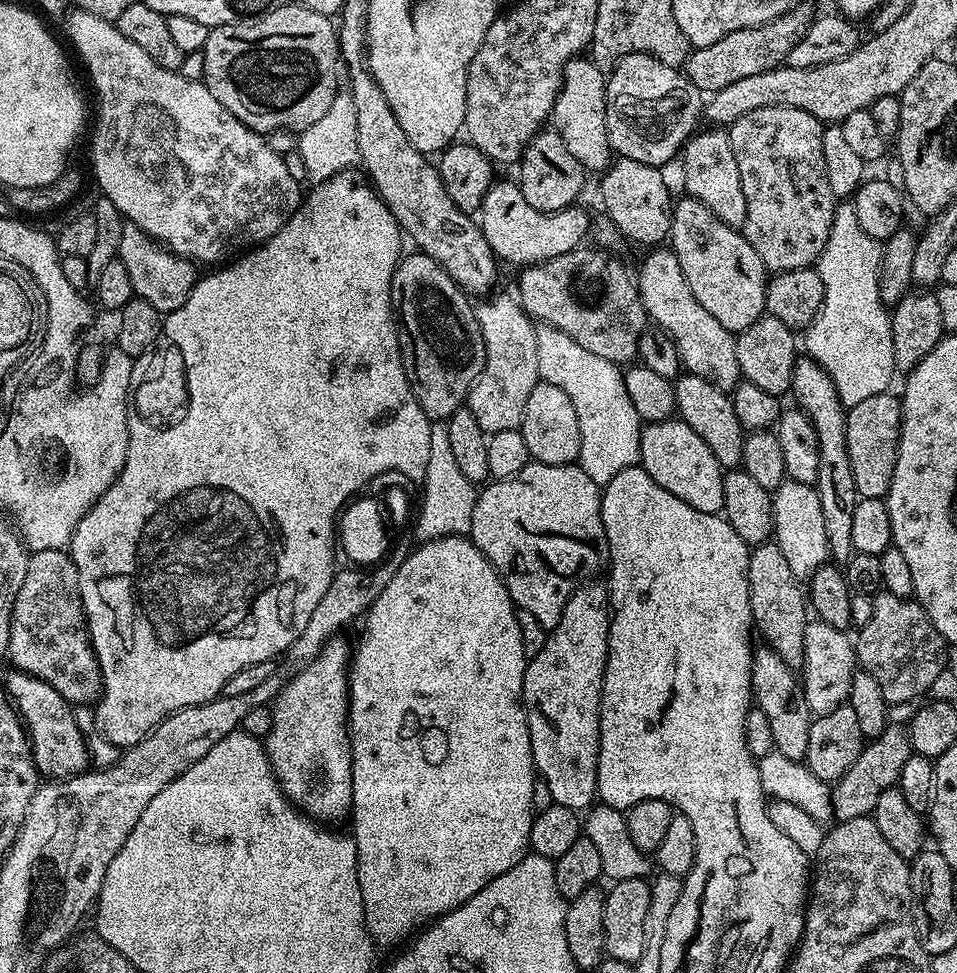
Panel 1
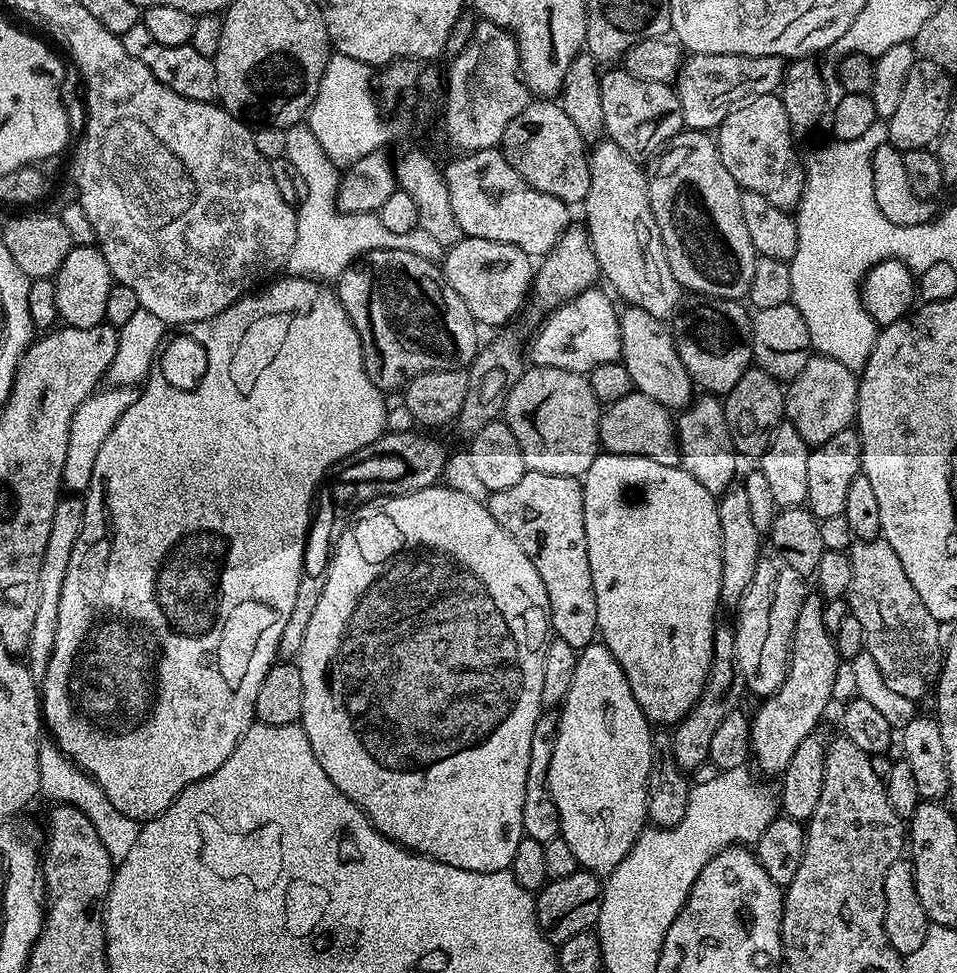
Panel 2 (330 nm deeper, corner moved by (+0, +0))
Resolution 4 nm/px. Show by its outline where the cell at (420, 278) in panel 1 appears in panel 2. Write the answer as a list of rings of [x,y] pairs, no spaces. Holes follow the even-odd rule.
[[[410,250],[368,252],[341,274],[334,291],[358,330],[366,374],[385,394],[403,389],[418,374],[467,369],[476,357],[476,319],[454,286],[446,282],[437,261],[410,254]]]

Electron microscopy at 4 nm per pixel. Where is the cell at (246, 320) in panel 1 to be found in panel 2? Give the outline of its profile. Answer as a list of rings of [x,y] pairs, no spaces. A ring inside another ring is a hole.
[[[288,274],[285,277],[285,280],[280,280],[281,278],[273,279],[267,286],[234,301],[229,308],[222,310],[222,314],[218,314],[209,320],[194,322],[190,326],[191,336],[204,347],[208,359],[206,374],[202,378],[202,382],[198,387],[191,388],[187,392],[170,386],[170,382],[165,380],[149,379],[139,389],[137,401],[118,418],[117,425],[107,435],[106,442],[102,443],[98,458],[95,459],[88,489],[82,496],[84,521],[82,522],[80,537],[74,546],[74,554],[70,554],[70,566],[66,566],[66,582],[62,582],[62,602],[58,602],[58,630],[54,634],[54,654],[50,654],[46,674],[39,685],[42,697],[42,720],[47,731],[48,728],[52,731],[51,739],[82,771],[88,776],[92,776],[98,782],[98,786],[102,786],[106,798],[110,798],[110,803],[117,810],[122,810],[122,814],[126,814],[138,822],[153,820],[155,816],[162,814],[172,805],[174,798],[178,798],[178,794],[182,794],[182,790],[186,790],[186,786],[214,774],[214,770],[218,770],[218,766],[222,766],[222,762],[226,762],[226,758],[230,758],[230,754],[234,754],[234,746],[238,746],[242,734],[246,734],[246,730],[256,720],[258,686],[262,686],[262,678],[266,678],[266,674],[271,670],[273,664],[277,663],[278,642],[282,638],[282,630],[286,630],[286,622],[290,619],[290,610],[294,610],[294,597],[298,594],[298,578],[302,578],[304,573],[302,554],[304,553],[304,543],[308,540],[308,525],[312,523],[314,515],[314,497],[333,466],[355,457],[358,450],[370,446],[370,442],[374,442],[379,436],[383,436],[388,427],[389,405],[384,404],[384,400],[386,400],[385,393],[376,388],[374,382],[370,382],[370,374],[366,374],[364,359],[362,358],[362,342],[358,338],[358,330],[354,330],[354,326],[350,322],[346,310],[341,306],[335,291],[327,283],[310,280],[306,276]]]

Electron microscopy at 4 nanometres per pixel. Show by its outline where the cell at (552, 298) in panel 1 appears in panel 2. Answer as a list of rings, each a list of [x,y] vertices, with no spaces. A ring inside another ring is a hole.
[[[464,236],[445,251],[442,267],[446,282],[454,286],[458,298],[466,302],[466,310],[480,326],[506,323],[523,306],[524,295],[528,296],[533,287],[533,257],[506,242]]]

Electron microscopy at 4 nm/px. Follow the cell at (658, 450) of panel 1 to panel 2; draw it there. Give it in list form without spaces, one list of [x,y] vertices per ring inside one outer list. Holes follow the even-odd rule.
[[[633,390],[626,398],[607,405],[600,414],[600,446],[603,451],[650,458],[662,466],[680,467],[680,443],[676,441],[673,413],[654,398]]]

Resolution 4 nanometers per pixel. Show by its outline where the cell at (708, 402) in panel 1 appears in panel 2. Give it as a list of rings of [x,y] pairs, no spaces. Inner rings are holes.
[[[625,307],[620,312],[620,360],[630,373],[630,382],[635,391],[646,394],[646,398],[654,398],[654,402],[669,410],[683,410],[694,399],[694,385],[690,378],[690,370],[686,370],[678,354],[670,328],[668,332],[668,326],[665,321],[654,318],[654,314],[646,314],[646,310]]]

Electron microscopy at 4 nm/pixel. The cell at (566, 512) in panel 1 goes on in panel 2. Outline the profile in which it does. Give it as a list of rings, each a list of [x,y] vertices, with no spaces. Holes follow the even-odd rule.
[[[527,471],[524,477],[510,490],[498,490],[491,493],[487,501],[490,514],[522,550],[534,562],[534,570],[538,570],[538,578],[542,578],[542,586],[546,586],[548,599],[548,615],[550,628],[555,639],[570,642],[577,650],[586,647],[597,639],[596,615],[598,606],[594,598],[594,582],[590,578],[590,558],[586,554],[586,526],[584,525],[584,486],[575,476],[559,476],[558,474],[542,474]]]

